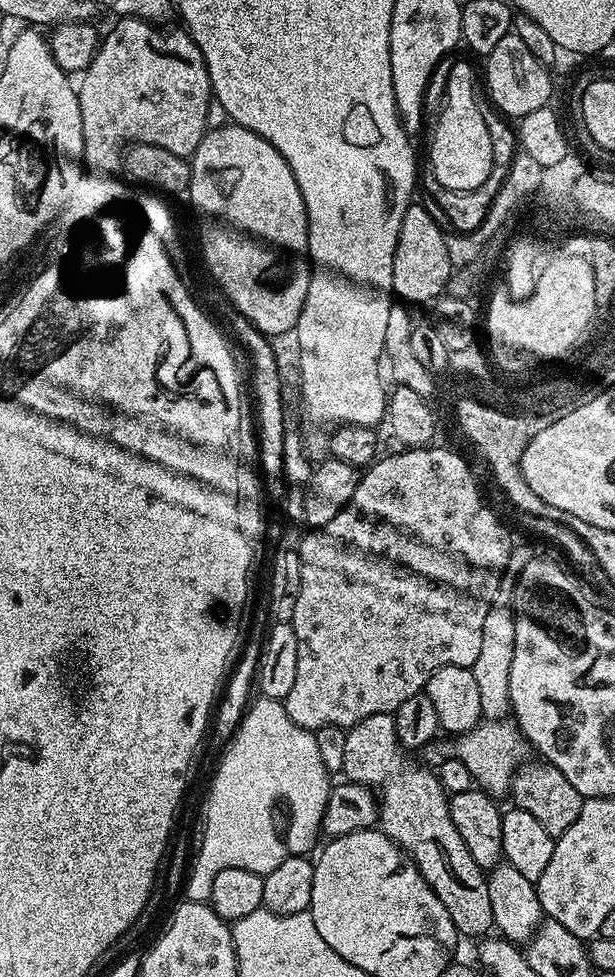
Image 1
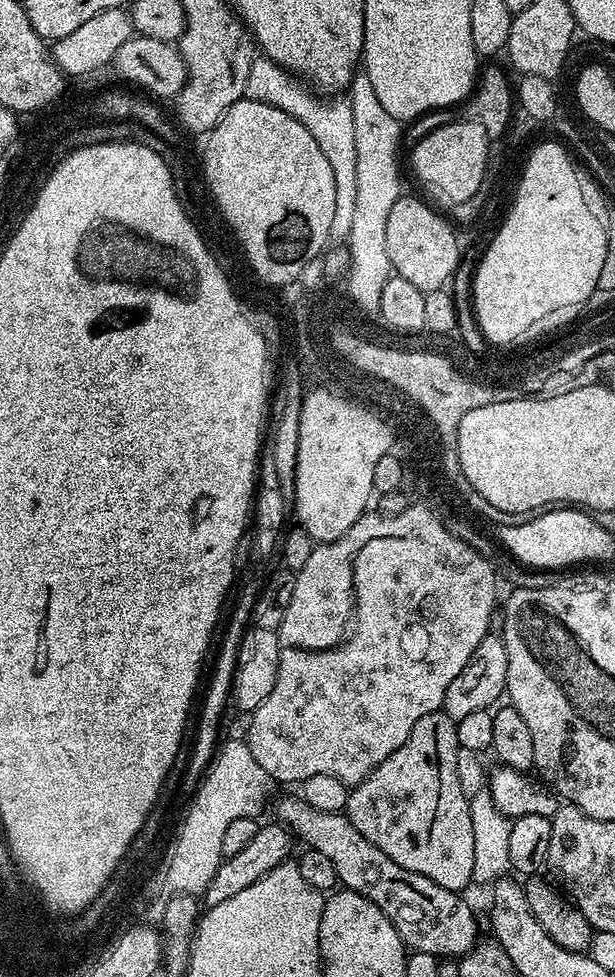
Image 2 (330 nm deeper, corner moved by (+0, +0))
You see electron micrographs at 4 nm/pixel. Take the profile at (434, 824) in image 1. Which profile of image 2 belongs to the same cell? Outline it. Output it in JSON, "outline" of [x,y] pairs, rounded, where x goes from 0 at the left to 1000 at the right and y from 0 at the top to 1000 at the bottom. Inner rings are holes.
{"outline":[[[720,727],[680,735],[673,747],[667,747],[667,755],[660,755],[660,759],[628,776],[628,780],[567,810],[563,834],[595,862],[608,862],[608,866],[615,866],[628,878],[647,882],[647,886],[673,890],[673,895],[686,895],[725,911],[753,914],[754,908],[769,904],[771,841],[764,841],[764,817],[751,813],[738,785],[746,766],[741,738]]]}

